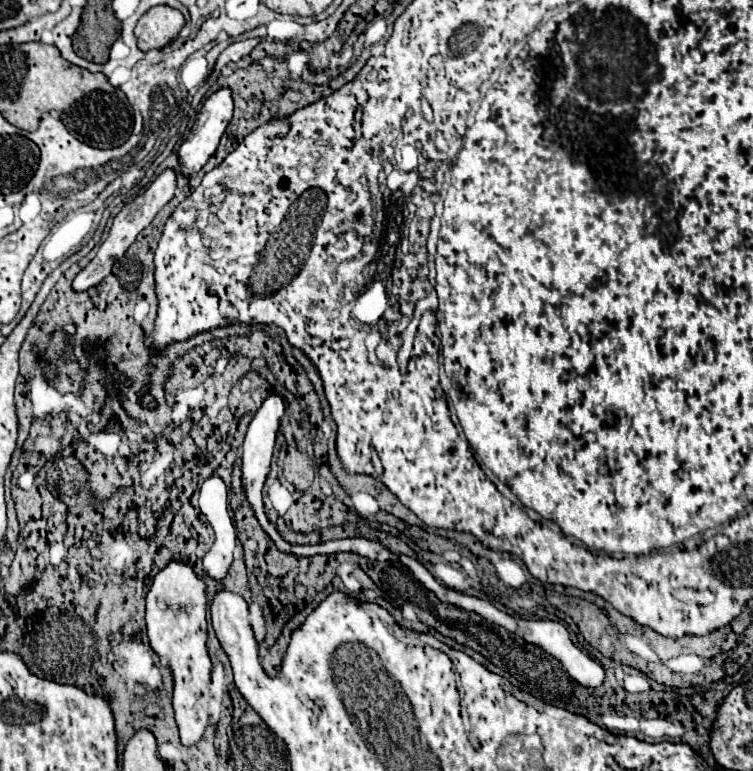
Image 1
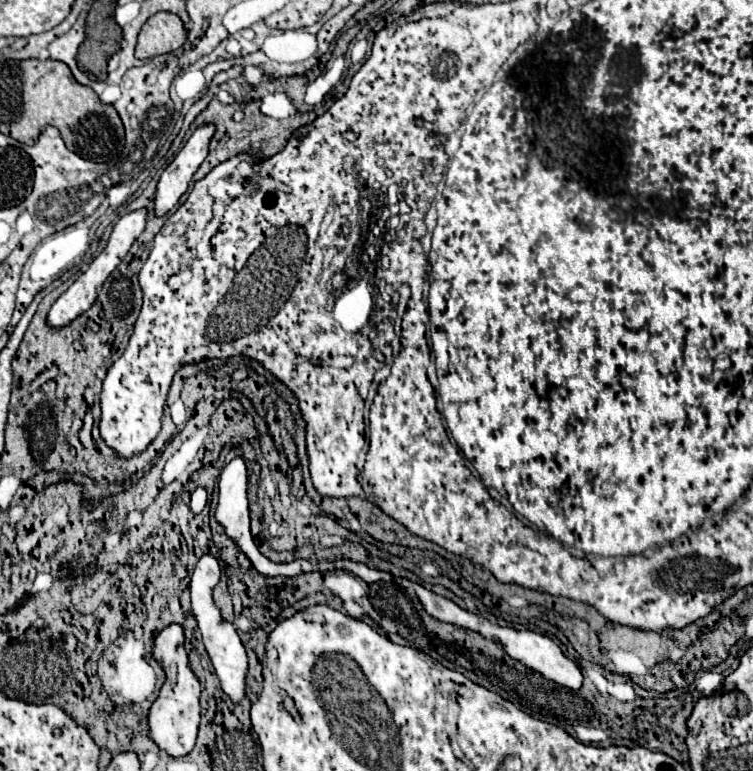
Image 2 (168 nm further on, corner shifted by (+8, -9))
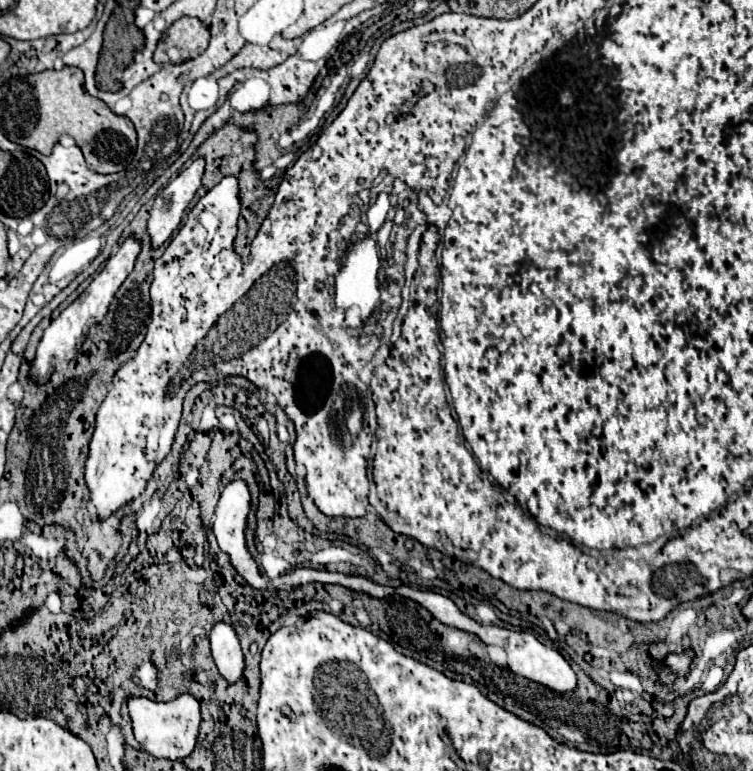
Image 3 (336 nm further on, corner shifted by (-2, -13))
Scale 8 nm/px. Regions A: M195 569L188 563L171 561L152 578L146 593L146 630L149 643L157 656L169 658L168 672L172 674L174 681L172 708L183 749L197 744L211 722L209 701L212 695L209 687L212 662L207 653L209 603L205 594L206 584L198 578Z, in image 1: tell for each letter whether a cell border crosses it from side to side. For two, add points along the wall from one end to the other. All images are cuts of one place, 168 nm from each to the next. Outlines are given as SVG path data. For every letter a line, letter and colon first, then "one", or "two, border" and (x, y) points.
A: one

